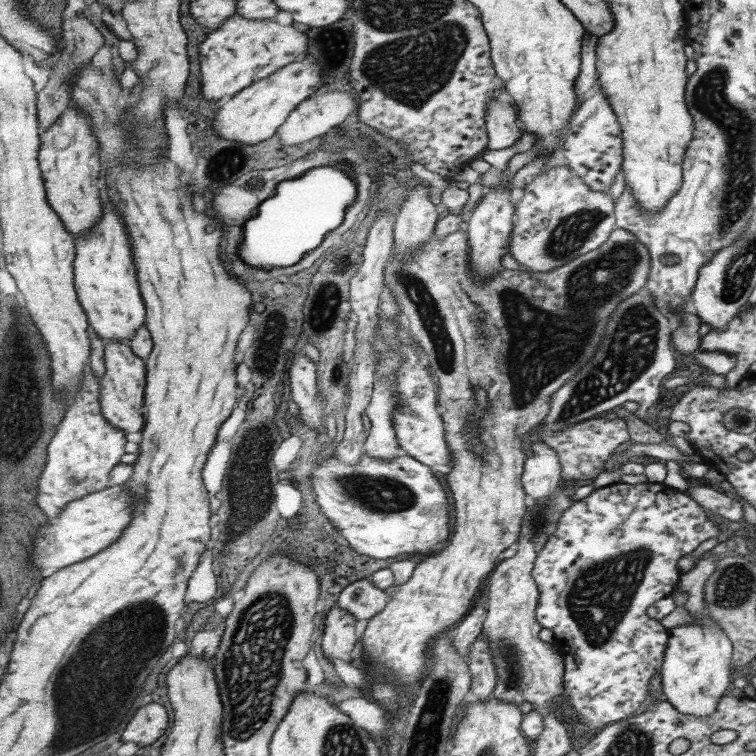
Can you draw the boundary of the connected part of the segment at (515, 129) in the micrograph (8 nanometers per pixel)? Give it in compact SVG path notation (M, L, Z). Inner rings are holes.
M509 97L493 98L489 103L486 120L490 136L490 145L488 146L490 150L511 147L525 133L519 123L518 110Z

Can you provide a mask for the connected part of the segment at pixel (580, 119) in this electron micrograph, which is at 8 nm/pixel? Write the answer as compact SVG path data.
M595 86L595 91L593 97L580 104L570 121L571 127L567 130L563 147L564 156L568 166L583 178L583 182L587 182L587 186L591 186L591 190L609 192L622 161L621 128L600 87Z

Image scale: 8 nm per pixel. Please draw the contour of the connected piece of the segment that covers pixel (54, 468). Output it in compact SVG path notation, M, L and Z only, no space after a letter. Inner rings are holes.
M91 368L83 376L82 386L69 402L68 412L58 426L51 446L48 446L48 462L39 478L39 506L49 518L58 517L70 502L111 484L111 470L121 464L127 454L125 432L113 426L102 411L102 383Z

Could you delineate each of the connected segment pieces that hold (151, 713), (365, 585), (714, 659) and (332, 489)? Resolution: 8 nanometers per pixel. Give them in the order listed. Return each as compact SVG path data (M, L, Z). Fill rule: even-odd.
M149 704L143 706L133 722L124 730L123 742L135 742L139 746L151 746L155 744L163 734L167 734L167 728L171 726L171 720L167 716L167 710L161 704Z
M371 578L349 584L339 594L336 606L347 610L357 621L371 621L387 606L387 593L373 585Z
M703 612L703 614L706 614L705 617L702 617L701 619L694 619L698 622L701 622L702 624L707 621L707 626L700 628L699 626L695 625L685 625L685 626L678 626L676 628L671 628L668 630L668 638L664 650L663 660L661 663L660 673L661 673L661 687L662 692L665 695L665 701L669 702L677 712L688 715L689 718L691 716L695 716L696 718L703 718L706 716L709 716L715 712L715 706L717 706L717 700L719 698L724 696L725 690L727 690L727 687L732 682L731 679L731 654L732 654L732 644L730 643L730 640L726 637L725 632L723 630L719 629L711 620L708 618L708 614L706 612Z
M365 452L359 464L345 464L333 454L315 466L313 489L317 493L317 503L321 511L333 521L335 529L347 538L349 544L360 554L377 559L397 558L397 556L431 555L439 550L441 542L451 538L451 502L447 488L435 476L433 468L421 464L410 455L397 456L395 460L371 458Z

